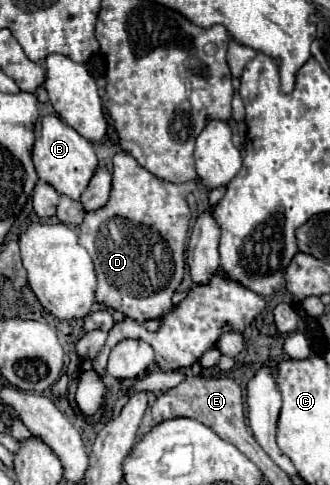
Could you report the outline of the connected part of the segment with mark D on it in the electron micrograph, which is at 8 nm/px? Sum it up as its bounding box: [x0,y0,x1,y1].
[79,152,197,322]

